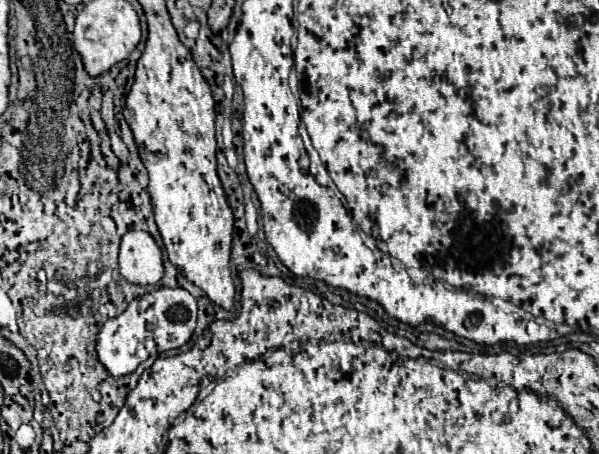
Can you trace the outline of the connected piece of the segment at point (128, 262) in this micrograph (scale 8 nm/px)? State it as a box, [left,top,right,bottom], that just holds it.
[119,230,163,286]

